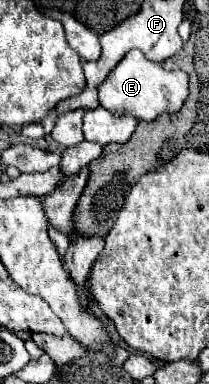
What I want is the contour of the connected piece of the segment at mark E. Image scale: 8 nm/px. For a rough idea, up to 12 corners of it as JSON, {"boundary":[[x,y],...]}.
{"boundary":[[129,52],[99,86],[109,112],[153,122],[189,96],[187,72]]}

